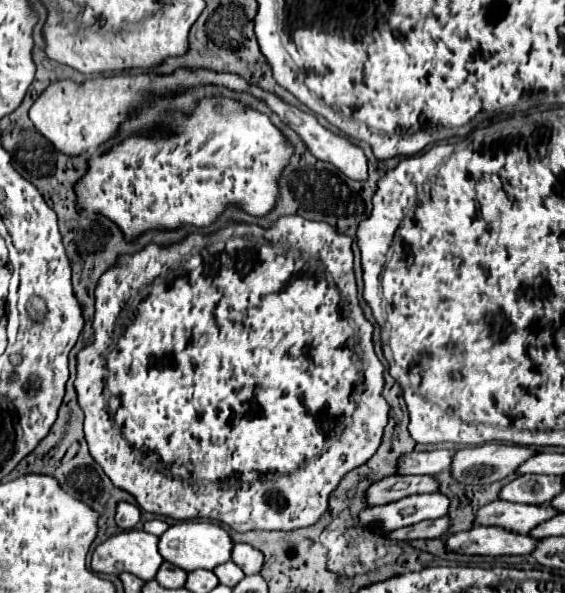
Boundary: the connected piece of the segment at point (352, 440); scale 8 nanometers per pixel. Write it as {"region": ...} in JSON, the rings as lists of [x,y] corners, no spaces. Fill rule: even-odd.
{"region":[[[282,215],[276,223],[272,223],[272,227],[264,227],[264,235],[258,235],[252,227],[260,225],[228,221],[224,229],[218,229],[214,233],[190,233],[174,245],[148,243],[142,251],[136,251],[132,255],[118,255],[116,263],[98,279],[94,291],[94,341],[78,353],[78,377],[74,381],[74,387],[78,393],[78,403],[84,411],[84,433],[90,447],[90,455],[104,469],[110,481],[116,487],[128,491],[144,511],[166,515],[178,521],[214,519],[230,525],[236,531],[292,531],[298,527],[310,527],[318,523],[318,519],[328,511],[328,501],[334,493],[334,487],[338,487],[338,483],[348,471],[364,465],[374,455],[374,451],[378,451],[384,437],[384,427],[388,423],[390,405],[382,395],[384,369],[382,363],[376,361],[378,357],[374,357],[374,327],[364,317],[364,311],[358,305],[352,253],[354,239],[340,233],[336,227],[330,227],[328,223],[306,221],[300,219],[300,215]],[[306,257],[320,257],[326,271],[318,267],[318,259]]]}

